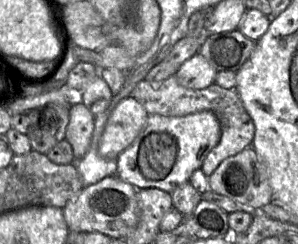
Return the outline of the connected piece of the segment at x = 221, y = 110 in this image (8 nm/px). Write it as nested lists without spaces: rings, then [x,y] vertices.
[[[172,75],[162,82],[149,82],[145,79],[140,81],[132,91],[131,97],[137,100],[149,115],[176,117],[200,111],[210,111],[215,114],[220,124],[221,136],[218,144],[207,154],[200,168],[207,178],[224,159],[252,145],[255,126],[235,89],[225,89],[215,83],[204,89],[189,89],[183,87],[176,76]]]

